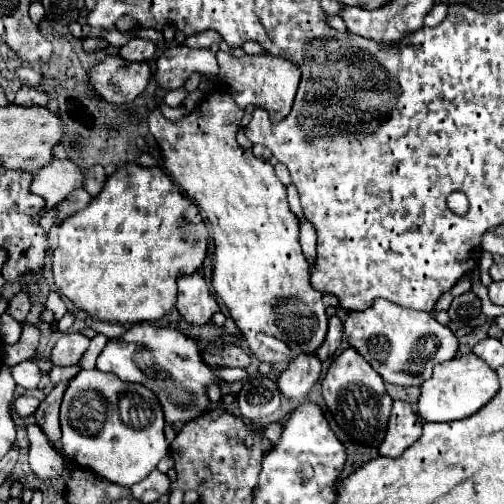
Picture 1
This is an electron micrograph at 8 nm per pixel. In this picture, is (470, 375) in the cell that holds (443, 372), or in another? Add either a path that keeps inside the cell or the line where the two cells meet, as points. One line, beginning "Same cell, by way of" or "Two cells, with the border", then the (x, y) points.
Same cell, by way of (456, 377)

